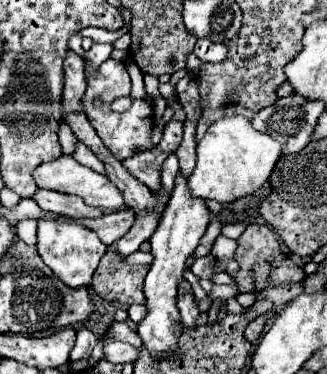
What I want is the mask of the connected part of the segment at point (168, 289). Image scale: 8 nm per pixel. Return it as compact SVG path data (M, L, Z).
M178 172L172 198L166 204L166 208L162 212L162 220L150 238L150 244L152 244L150 252L154 256L154 262L150 264L150 272L146 276L146 282L144 282L144 296L146 296L146 310L148 312L138 322L138 330L136 330L154 358L166 356L170 350L176 350L176 340L180 336L180 326L182 326L180 316L178 316L178 308L176 308L178 280L182 280L186 260L200 244L200 238L204 236L208 222L210 222L210 210L206 208L202 198L194 198L190 194L188 178L182 172Z

